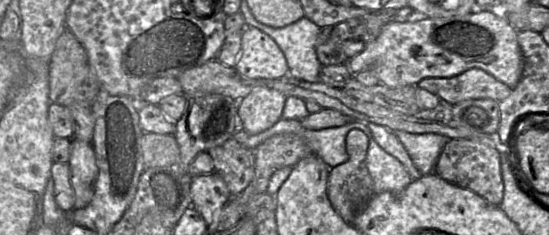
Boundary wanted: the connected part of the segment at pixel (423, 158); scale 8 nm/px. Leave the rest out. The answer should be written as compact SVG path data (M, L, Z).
M393 131L404 145L411 160L423 175L433 173L437 160L450 140L441 134L412 134Z

